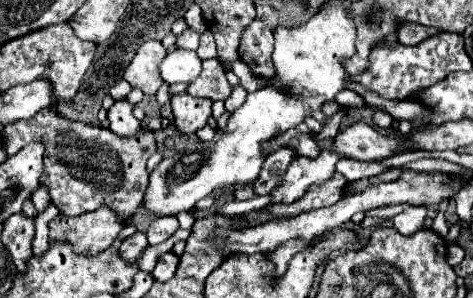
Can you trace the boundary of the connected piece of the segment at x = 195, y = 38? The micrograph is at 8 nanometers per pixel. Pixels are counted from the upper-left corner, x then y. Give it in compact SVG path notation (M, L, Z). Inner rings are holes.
M185 29L181 37L177 37L177 47L179 49L197 49L199 47L199 33L193 29Z

